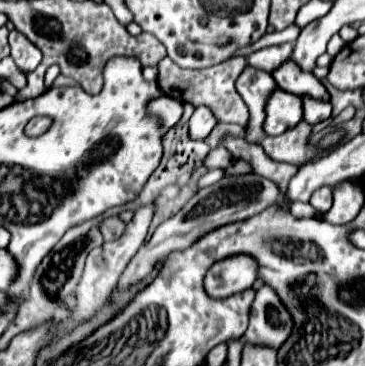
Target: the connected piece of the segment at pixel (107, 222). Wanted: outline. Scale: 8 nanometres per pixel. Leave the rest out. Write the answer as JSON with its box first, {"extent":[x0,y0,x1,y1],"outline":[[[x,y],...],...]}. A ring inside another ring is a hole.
{"extent":[98,217,126,241],"outline":[[[108,217],[98,227],[100,227],[100,233],[104,235],[104,239],[114,241],[114,239],[118,239],[118,235],[122,235],[122,231],[126,229],[126,223],[120,221],[118,217]]]}

